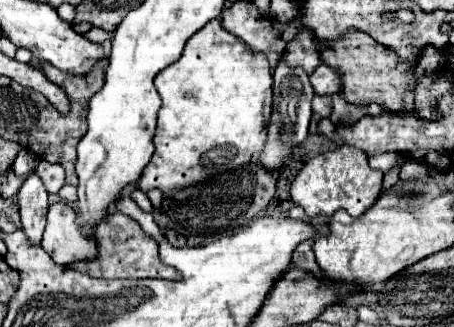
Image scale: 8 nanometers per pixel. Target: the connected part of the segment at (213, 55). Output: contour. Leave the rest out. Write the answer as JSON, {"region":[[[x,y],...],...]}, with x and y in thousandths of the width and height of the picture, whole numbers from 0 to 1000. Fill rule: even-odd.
{"region":[[[467,58],[454,83],[427,101],[405,144],[401,174],[357,211],[344,229],[339,260],[357,297],[357,327],[348,339],[348,382],[339,407],[344,462],[313,523],[308,547],[300,554],[300,578],[317,590],[352,578],[361,602],[374,602],[383,584],[423,572],[449,547],[533,511],[559,480],[559,468],[577,462],[586,431],[586,382],[599,339],[595,199],[581,162],[555,156],[529,119],[515,119],[515,107],[507,107],[485,76],[485,58]]]}

